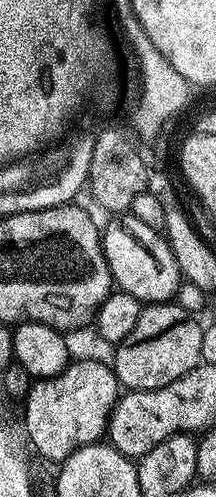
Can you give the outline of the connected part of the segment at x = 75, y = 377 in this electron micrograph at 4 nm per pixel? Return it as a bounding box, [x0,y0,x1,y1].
[22,358,122,464]

